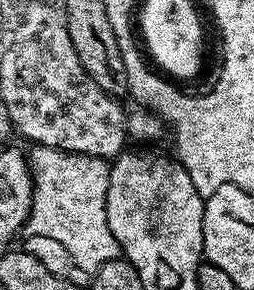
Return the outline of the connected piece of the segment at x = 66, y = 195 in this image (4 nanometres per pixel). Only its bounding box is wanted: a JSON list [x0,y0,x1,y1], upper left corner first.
[27,147,122,271]

